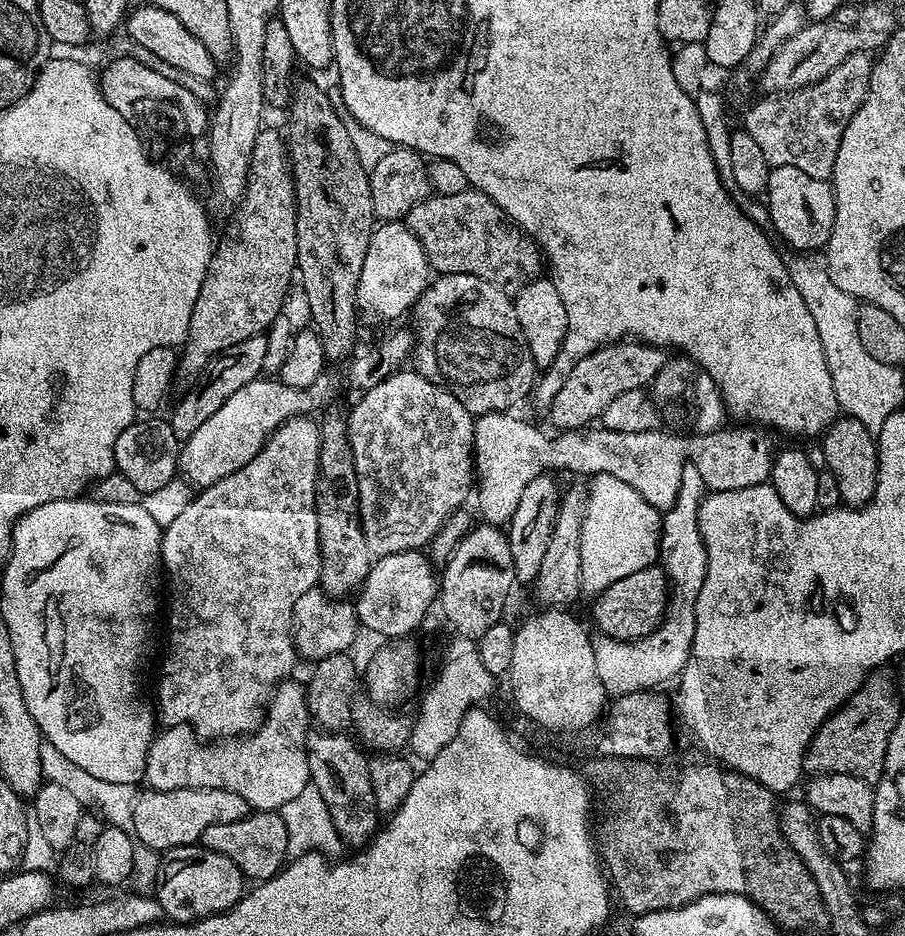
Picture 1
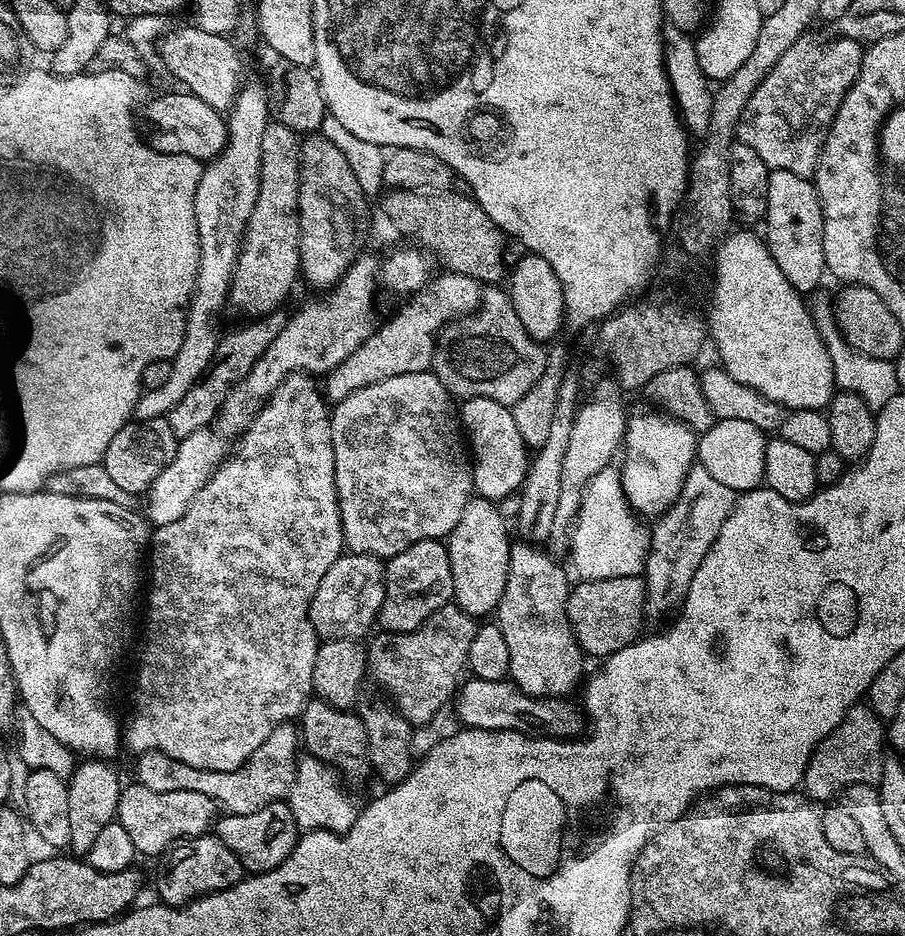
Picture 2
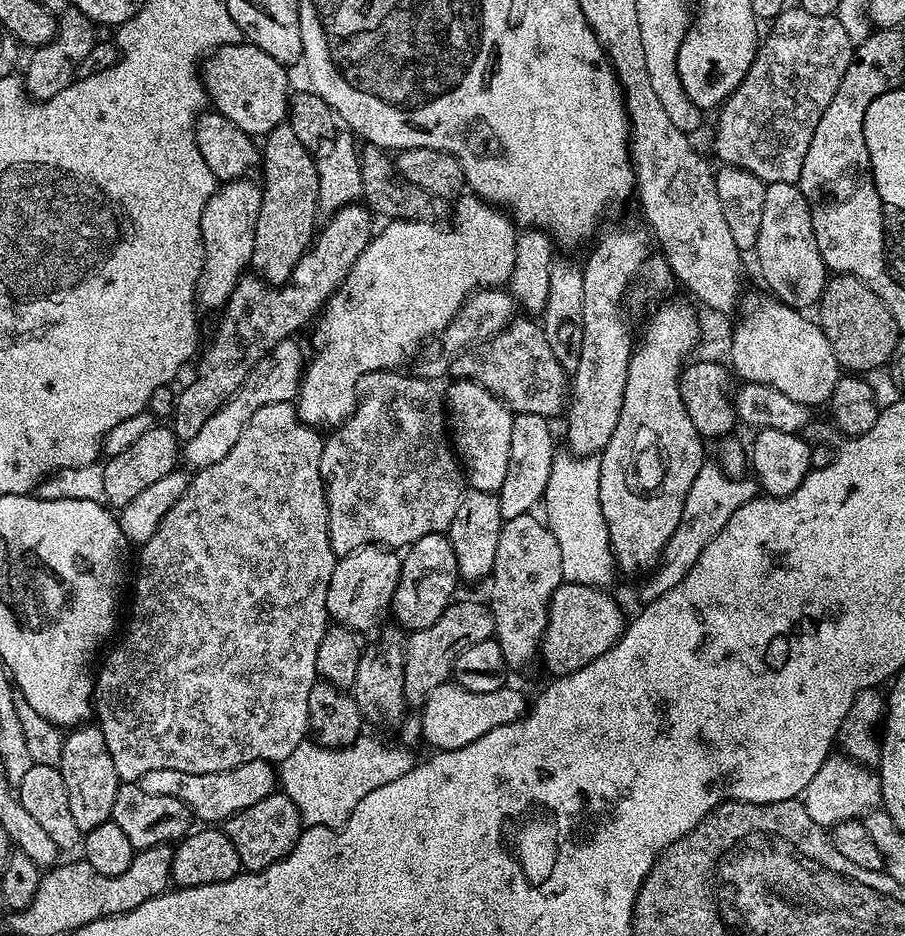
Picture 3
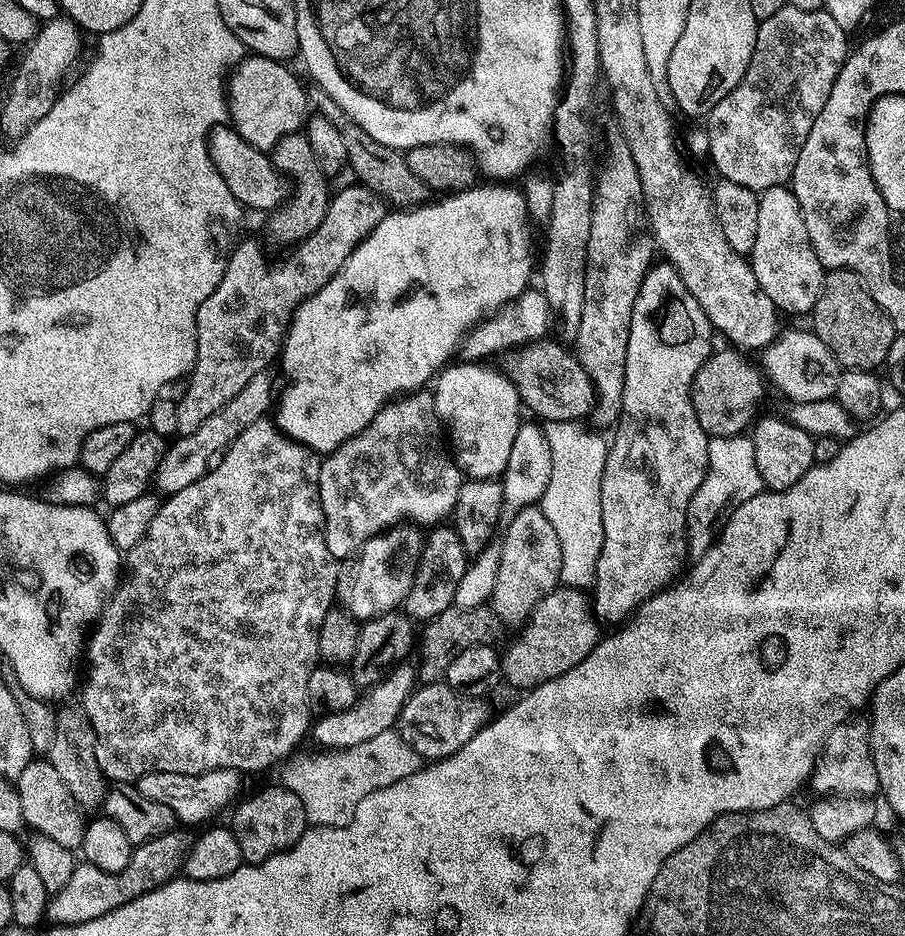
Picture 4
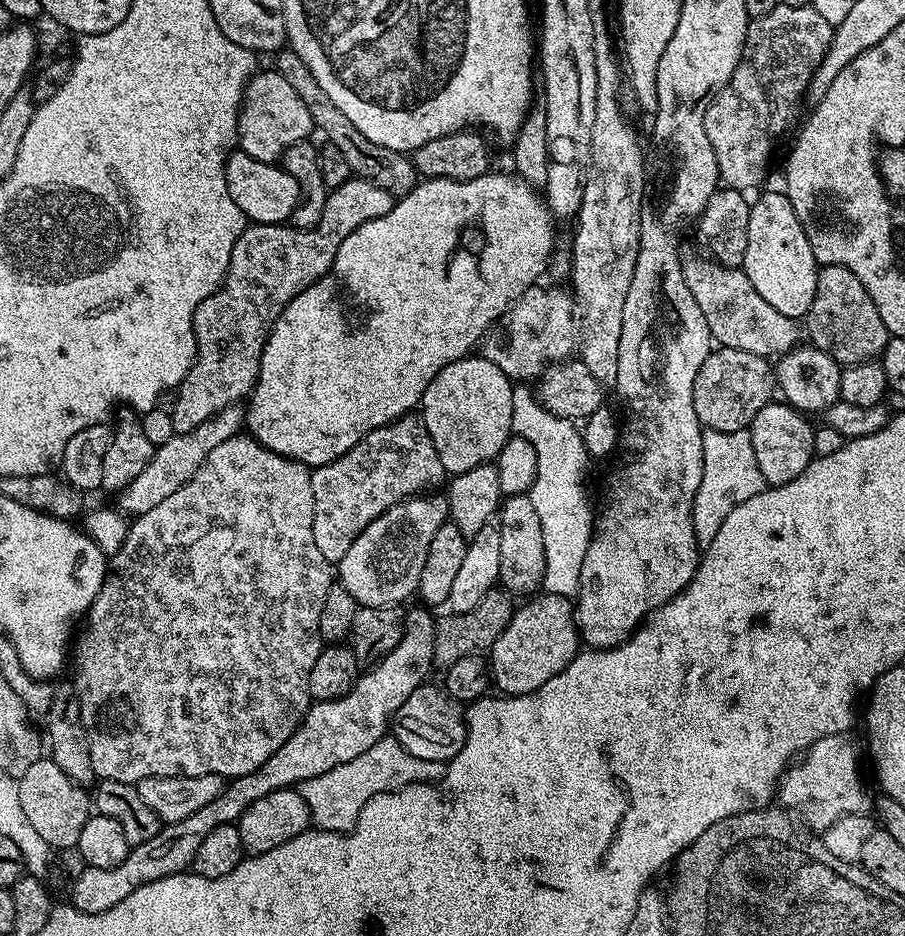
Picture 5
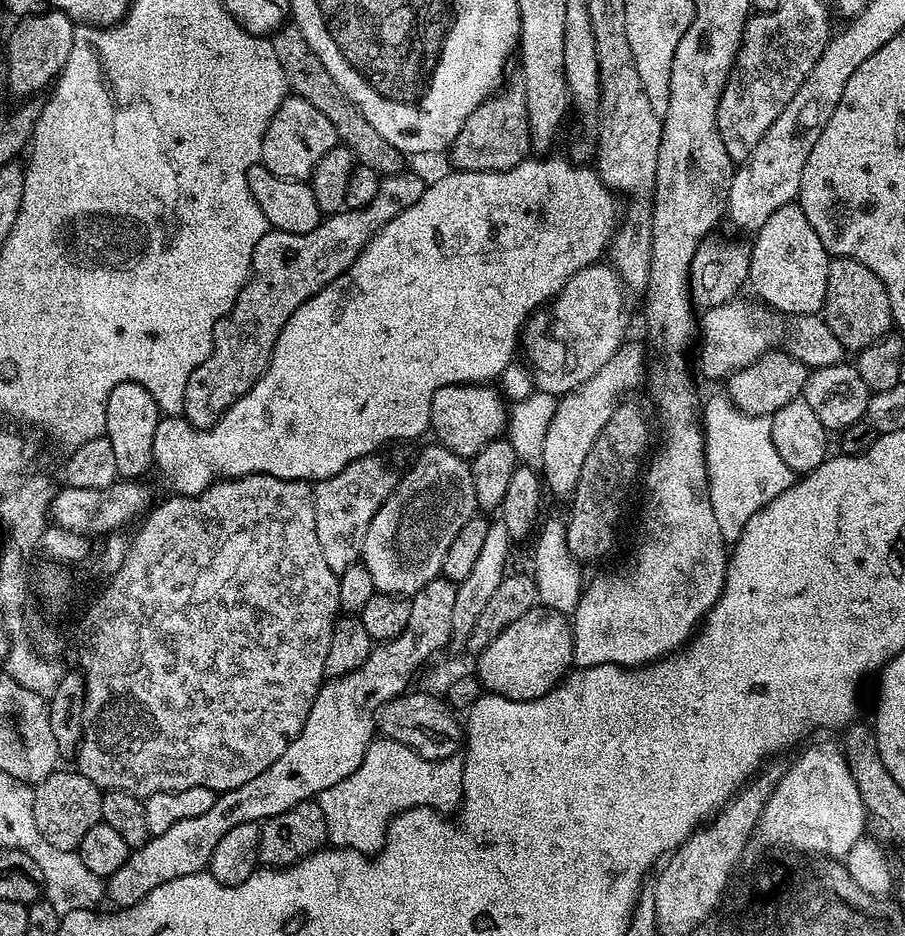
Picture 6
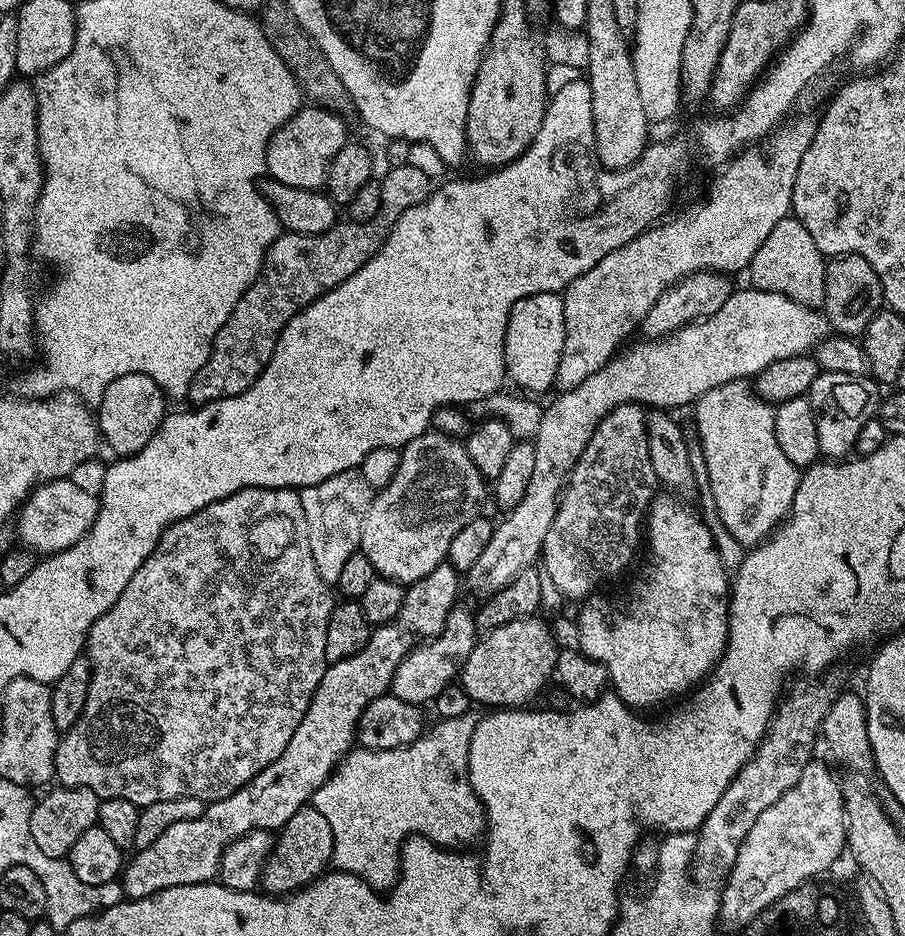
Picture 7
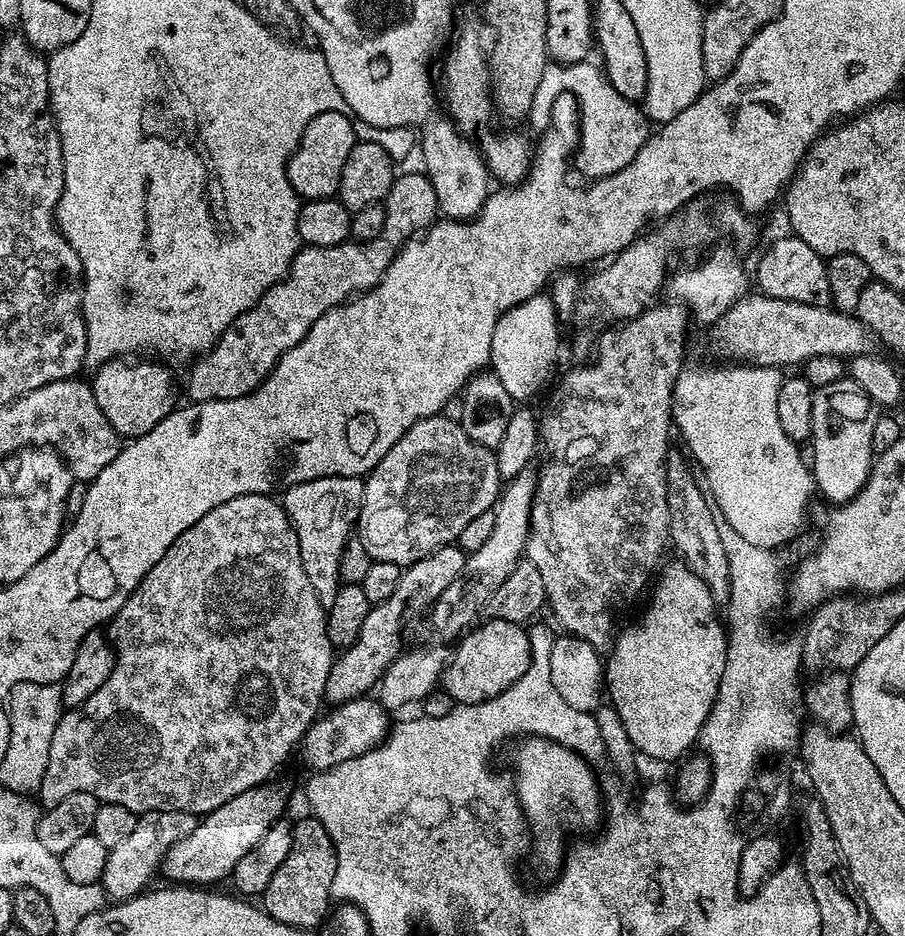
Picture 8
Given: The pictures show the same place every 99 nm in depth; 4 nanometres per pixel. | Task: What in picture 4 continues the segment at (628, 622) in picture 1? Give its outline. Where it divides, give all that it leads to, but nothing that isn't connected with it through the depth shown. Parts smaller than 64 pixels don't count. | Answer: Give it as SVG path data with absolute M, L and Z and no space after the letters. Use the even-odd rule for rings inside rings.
M557 586L547 592L534 606L534 610L524 621L520 632L512 640L508 649L503 649L500 658L500 675L503 683L512 688L527 690L537 688L542 682L566 674L578 662L582 662L598 643L592 623L590 600L580 593L576 586Z

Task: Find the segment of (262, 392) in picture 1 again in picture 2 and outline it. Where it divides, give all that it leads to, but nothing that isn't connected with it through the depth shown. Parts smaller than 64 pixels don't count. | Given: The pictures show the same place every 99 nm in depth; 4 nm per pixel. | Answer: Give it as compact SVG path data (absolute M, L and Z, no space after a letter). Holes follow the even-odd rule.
M203 428L188 435L177 443L175 457L149 488L147 519L155 527L164 527L185 516L198 492L204 489L213 474L221 467L229 455L227 441L213 429Z

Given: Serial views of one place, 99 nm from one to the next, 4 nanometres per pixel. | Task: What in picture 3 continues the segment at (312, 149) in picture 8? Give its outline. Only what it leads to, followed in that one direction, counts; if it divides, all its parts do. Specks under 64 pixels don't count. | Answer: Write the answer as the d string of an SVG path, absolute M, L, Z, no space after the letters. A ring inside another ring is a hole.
M241 42L239 44L227 44L214 52L209 52L202 64L202 79L204 91L211 107L222 113L238 130L253 138L263 138L270 130L274 130L279 124L289 119L288 76L285 65L279 64L270 54L263 52L258 46Z

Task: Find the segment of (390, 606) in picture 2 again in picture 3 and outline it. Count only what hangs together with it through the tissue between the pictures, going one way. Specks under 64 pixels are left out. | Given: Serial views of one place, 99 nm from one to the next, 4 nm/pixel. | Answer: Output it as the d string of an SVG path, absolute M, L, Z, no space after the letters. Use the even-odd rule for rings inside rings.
M434 532L412 543L403 555L404 561L398 564L400 577L394 590L390 616L409 633L426 630L443 615L456 596L456 580L461 579L456 551L444 532Z

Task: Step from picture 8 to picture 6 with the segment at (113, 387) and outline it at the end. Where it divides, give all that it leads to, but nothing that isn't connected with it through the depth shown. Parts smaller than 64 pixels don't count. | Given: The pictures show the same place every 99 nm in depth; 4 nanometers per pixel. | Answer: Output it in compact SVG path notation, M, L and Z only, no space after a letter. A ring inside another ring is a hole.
M122 382L114 386L114 390L110 390L104 430L110 446L114 446L114 462L121 477L140 478L148 467L153 467L154 434L161 418L160 407L154 402L150 390L146 390L141 384Z

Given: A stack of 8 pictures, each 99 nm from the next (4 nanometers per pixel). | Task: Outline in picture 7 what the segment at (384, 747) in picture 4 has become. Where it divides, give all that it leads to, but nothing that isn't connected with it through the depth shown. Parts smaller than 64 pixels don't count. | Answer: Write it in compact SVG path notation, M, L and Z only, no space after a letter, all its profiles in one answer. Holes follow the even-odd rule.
M472 714L440 720L412 744L381 752L356 750L337 766L310 801L311 807L318 808L326 817L326 822L330 822L330 830L334 834L332 864L337 869L362 878L372 888L388 890L398 879L400 849L409 836L427 836L442 848L460 850L468 846L464 844L472 844L485 835L484 808L468 777L470 738L476 722L477 717Z

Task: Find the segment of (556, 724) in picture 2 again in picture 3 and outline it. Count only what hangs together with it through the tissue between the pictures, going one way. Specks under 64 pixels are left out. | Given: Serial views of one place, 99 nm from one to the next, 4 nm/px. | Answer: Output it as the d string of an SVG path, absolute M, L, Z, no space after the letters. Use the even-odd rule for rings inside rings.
M447 682L431 690L419 713L418 724L428 724L428 728L424 732L430 732L430 726L434 726L430 734L436 734L434 736L436 740L431 747L449 752L454 750L454 746L461 748L482 738L482 734L486 734L498 726L506 726L516 720L524 719L529 708L529 701L524 701L523 694L511 686L490 690L490 694L474 694L463 688L461 684Z

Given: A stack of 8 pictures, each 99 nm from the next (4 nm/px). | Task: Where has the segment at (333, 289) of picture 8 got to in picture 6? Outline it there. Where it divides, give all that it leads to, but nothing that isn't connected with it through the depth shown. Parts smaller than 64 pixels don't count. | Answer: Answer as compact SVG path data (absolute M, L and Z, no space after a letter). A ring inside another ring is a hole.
M411 170L402 171L397 176L385 176L379 182L381 184L377 186L376 193L369 198L368 204L362 205L361 208L349 207L347 210L333 212L327 218L321 219L317 228L306 234L269 230L260 239L258 246L254 246L252 266L247 280L244 281L244 289L238 294L232 309L214 326L211 354L206 358L206 362L202 362L202 366L194 370L194 374L190 374L190 382L186 382L182 415L188 423L193 424L195 428L209 428L235 400L246 395L259 382L260 375L268 369L276 339L290 314L294 314L294 310L298 310L302 302L306 302L330 282L334 282L334 278L341 276L356 261L358 254L367 246L373 235L380 232L386 222L398 218L402 210L414 206L414 202L422 198L426 187L426 180Z

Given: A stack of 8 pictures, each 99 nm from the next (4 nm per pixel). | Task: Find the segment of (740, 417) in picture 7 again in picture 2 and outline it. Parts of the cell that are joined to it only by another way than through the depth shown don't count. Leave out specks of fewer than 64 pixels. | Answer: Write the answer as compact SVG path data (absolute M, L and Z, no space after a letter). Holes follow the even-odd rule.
M699 462L693 464L676 501L650 528L648 557L642 573L644 611L649 617L671 617L684 603L690 582L694 582L694 574L698 566L702 566L702 558L706 558L711 550L714 538L718 538L718 530L722 530L737 499L738 494L734 490L722 486Z

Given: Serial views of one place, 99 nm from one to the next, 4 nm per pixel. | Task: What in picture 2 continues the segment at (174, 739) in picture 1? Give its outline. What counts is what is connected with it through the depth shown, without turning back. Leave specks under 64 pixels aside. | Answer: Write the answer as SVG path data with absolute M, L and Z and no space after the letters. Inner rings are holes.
M291 723L280 724L274 734L270 734L270 738L266 738L266 742L254 750L247 764L229 772L198 770L161 752L141 752L137 759L140 761L136 764L135 779L142 786L159 792L194 790L194 794L206 794L206 798L215 800L228 814L254 814L254 810L262 810L262 806L287 797L296 782L296 747L299 749L301 744L297 729Z

